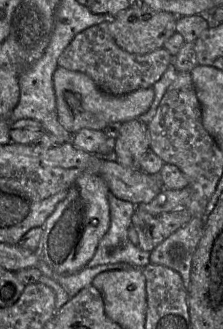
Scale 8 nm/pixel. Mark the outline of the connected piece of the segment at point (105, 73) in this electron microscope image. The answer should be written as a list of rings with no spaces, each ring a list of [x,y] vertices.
[[[108,20],[78,33],[58,58],[58,66],[88,75],[100,90],[111,95],[121,96],[141,88],[151,88],[171,66],[173,56],[163,48],[148,54],[123,50],[116,44],[110,24]]]

